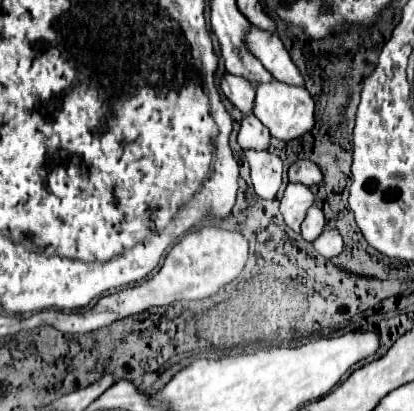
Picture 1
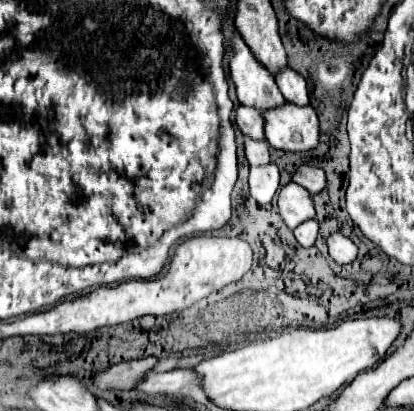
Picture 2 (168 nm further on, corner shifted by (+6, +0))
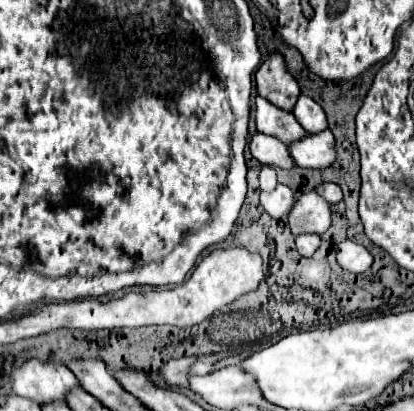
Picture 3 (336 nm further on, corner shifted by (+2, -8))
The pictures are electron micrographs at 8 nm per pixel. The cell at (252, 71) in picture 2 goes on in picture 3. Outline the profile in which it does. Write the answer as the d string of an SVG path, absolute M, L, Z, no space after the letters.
M255 96L255 124L259 132L265 132L269 136L277 136L281 142L289 144L301 136L305 136L305 130L301 124L295 120L291 112L285 112L277 106L273 106L269 100L263 96Z

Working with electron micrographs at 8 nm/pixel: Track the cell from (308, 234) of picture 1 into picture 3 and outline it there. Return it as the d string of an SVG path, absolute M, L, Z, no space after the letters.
M301 234L301 236L297 236L295 242L297 242L297 250L299 250L301 256L313 256L315 250L319 248L319 244L321 244L321 236L317 236L317 234Z

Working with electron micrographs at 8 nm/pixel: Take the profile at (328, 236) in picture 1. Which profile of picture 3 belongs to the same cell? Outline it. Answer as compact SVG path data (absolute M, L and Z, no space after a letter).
M343 240L337 246L337 262L347 272L363 274L373 264L373 256L363 246L359 246L351 240Z

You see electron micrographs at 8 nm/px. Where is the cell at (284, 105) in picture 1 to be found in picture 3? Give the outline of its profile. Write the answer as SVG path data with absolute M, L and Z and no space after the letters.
M331 130L305 134L301 140L289 144L293 162L301 168L327 168L335 160L335 140Z

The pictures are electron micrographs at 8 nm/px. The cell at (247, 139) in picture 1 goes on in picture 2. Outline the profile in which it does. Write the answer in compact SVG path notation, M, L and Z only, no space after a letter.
M245 136L245 154L251 166L269 164L269 144L267 142L255 142Z

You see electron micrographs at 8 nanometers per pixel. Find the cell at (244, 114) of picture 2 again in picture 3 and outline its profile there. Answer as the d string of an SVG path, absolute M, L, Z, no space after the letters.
M261 132L251 136L251 154L253 158L257 158L261 164L269 164L269 166L279 166L279 168L291 168L293 160L287 152L287 146L277 140L275 136L265 136Z

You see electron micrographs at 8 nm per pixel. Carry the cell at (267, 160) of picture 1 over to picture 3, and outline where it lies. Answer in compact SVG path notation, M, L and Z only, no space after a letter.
M277 184L277 188L271 192L261 192L261 206L273 218L287 216L289 210L293 208L293 204L295 204L293 192L285 184Z

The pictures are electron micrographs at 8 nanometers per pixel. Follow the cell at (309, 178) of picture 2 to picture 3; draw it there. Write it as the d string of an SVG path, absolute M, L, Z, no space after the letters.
M331 182L319 184L319 186L315 188L315 192L317 192L319 196L323 196L323 198L325 198L329 204L337 204L337 202L341 202L341 198L343 198L341 188L339 188L337 184L331 184Z

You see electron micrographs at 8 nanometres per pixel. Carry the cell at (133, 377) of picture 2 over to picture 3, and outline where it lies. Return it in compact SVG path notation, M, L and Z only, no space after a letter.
M173 358L165 362L159 370L159 376L167 382L171 388L185 388L185 376L187 368L195 362L195 358Z

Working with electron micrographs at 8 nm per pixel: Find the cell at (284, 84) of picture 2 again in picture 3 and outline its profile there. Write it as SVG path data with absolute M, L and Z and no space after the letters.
M301 94L293 106L293 114L297 118L297 122L307 130L307 132L321 132L327 128L327 118L323 108L313 102L309 96Z

